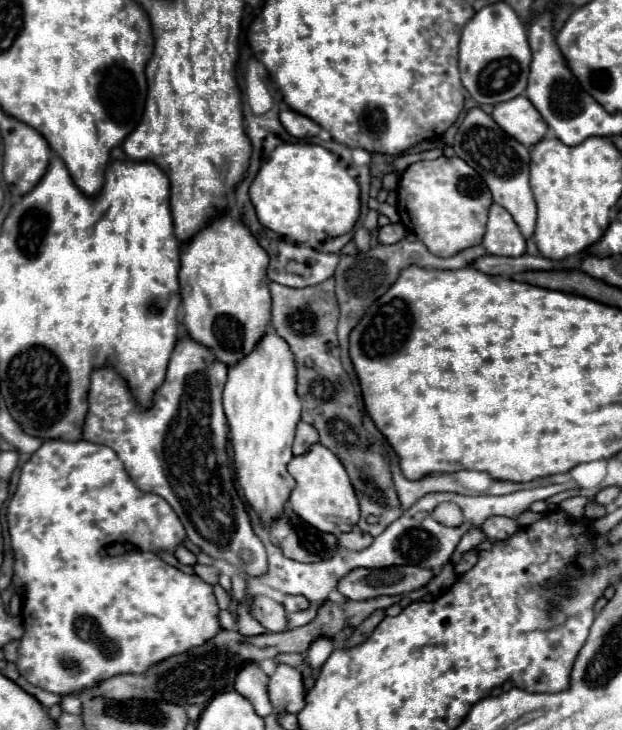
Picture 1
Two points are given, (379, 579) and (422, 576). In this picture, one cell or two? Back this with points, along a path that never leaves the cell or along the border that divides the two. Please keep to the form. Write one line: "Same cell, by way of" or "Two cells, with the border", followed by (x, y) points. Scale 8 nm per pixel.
Same cell, by way of (400, 573)

